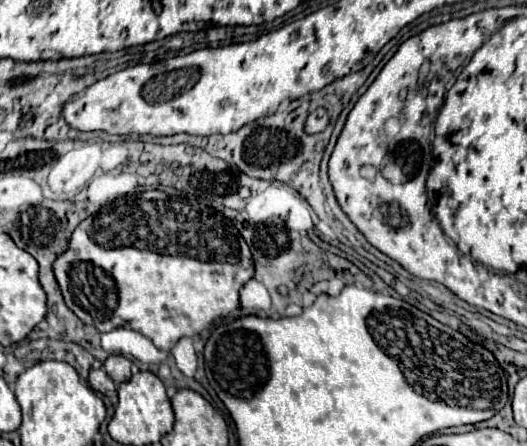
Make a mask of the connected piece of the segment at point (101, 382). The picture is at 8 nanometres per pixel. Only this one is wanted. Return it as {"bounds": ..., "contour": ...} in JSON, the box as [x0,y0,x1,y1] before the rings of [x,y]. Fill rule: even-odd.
{"bounds":[89,369,117,405],"contour":[[[91,369],[89,371],[89,385],[103,393],[113,405],[117,405],[117,385],[113,383],[113,379],[103,371],[103,369]]]}

